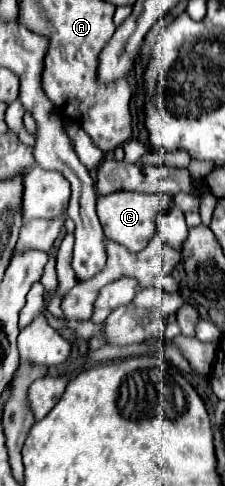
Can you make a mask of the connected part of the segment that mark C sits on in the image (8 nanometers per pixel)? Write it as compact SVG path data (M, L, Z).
M114 192L98 198L96 212L104 228L106 238L122 244L130 252L138 252L152 238L156 228L156 214L170 208L170 198L166 194L136 194L136 192Z

